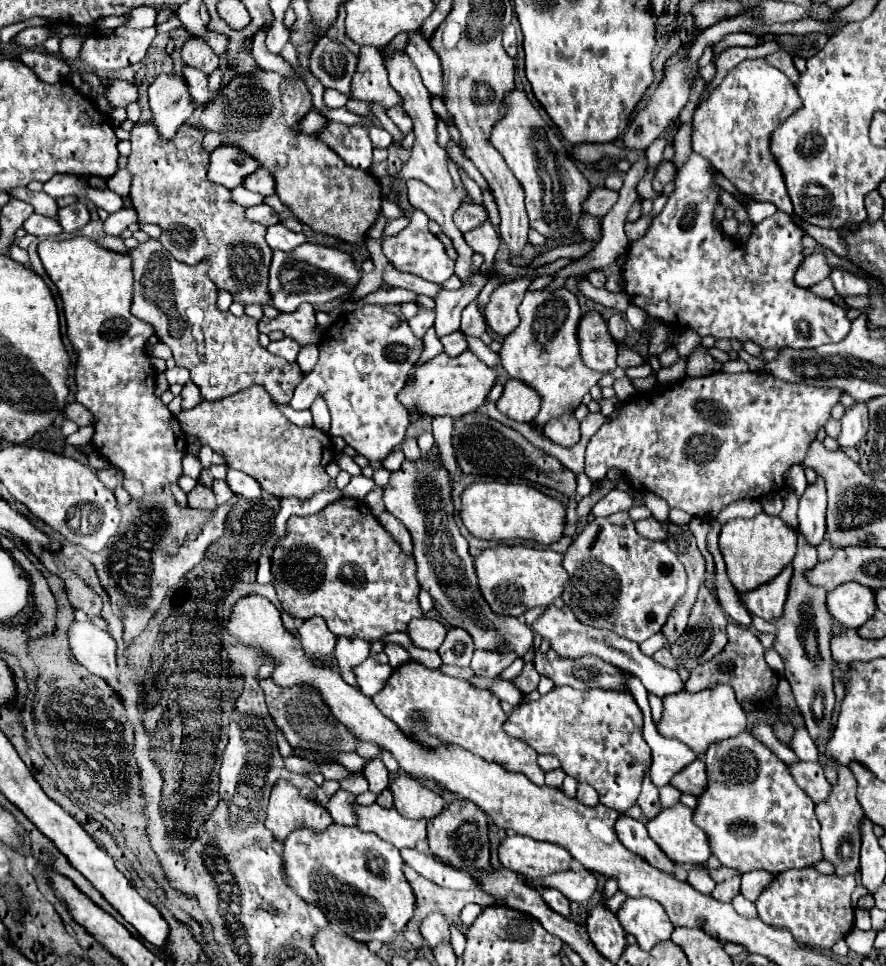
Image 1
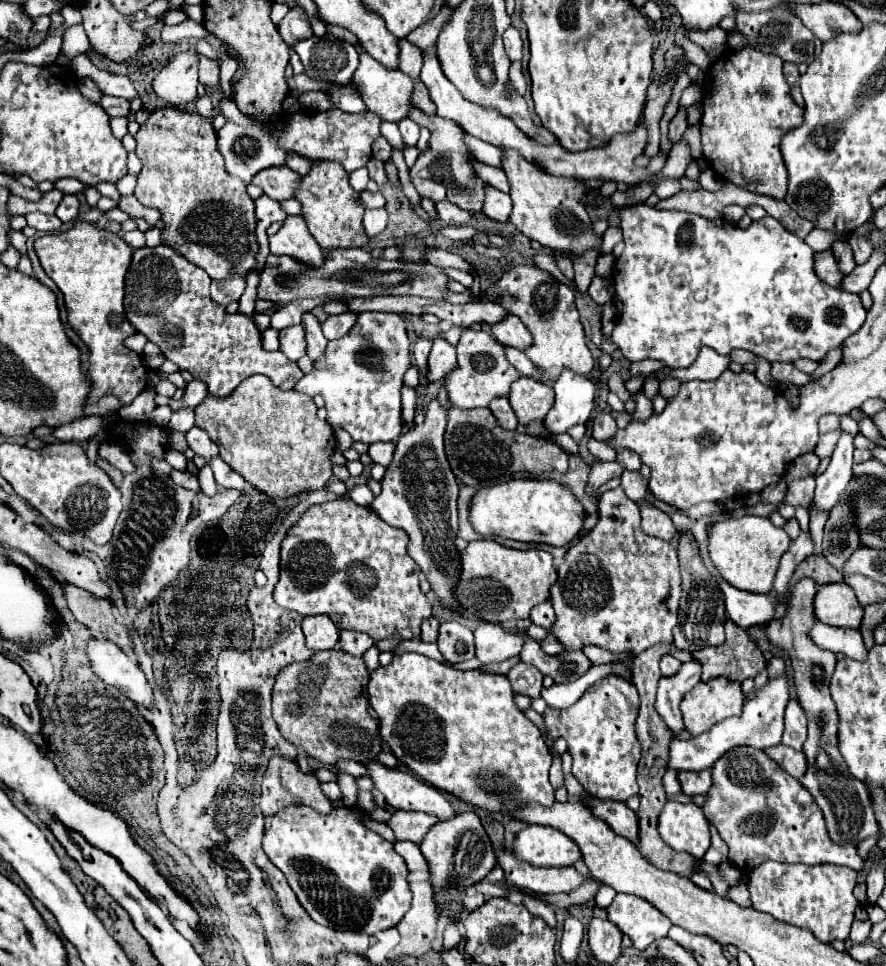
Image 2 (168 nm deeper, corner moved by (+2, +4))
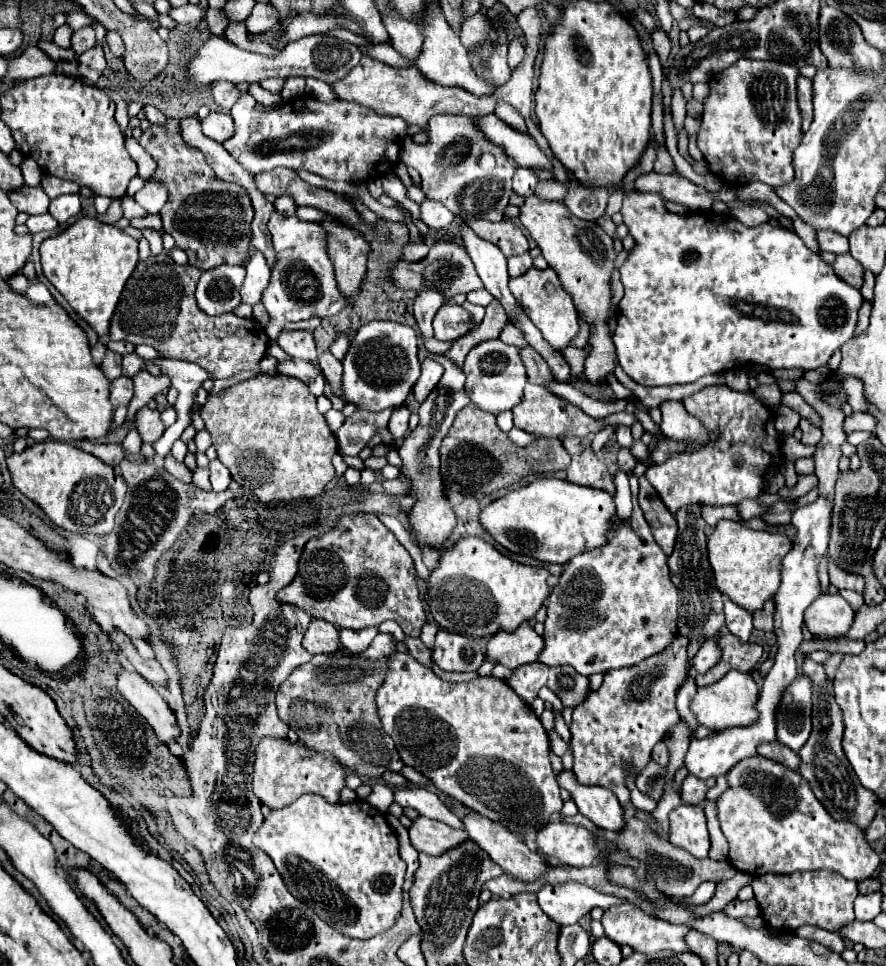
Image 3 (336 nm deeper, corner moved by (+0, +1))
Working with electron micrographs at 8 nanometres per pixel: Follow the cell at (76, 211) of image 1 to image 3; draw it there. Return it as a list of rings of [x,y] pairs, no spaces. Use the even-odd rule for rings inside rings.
[[[78,194],[58,196],[58,198],[52,200],[48,212],[62,224],[62,222],[70,220],[72,216],[76,216],[80,212],[80,196]]]

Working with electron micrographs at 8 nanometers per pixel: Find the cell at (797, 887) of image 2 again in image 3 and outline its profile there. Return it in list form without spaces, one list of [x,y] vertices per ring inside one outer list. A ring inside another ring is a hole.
[[[798,872],[796,876],[764,874],[752,880],[752,888],[764,922],[780,932],[796,932],[804,924],[838,932],[840,926],[854,920],[852,904],[858,896],[858,884],[836,876],[836,872]]]

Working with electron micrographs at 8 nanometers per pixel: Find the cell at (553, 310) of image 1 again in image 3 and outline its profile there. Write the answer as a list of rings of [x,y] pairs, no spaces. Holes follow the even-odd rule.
[[[532,266],[522,276],[510,278],[510,292],[522,304],[524,312],[534,322],[534,326],[542,332],[544,340],[558,352],[564,346],[568,346],[570,340],[578,334],[578,314],[572,304],[572,296],[568,296],[568,292],[564,292],[564,288],[562,288],[556,272],[552,272],[552,268],[538,270]]]

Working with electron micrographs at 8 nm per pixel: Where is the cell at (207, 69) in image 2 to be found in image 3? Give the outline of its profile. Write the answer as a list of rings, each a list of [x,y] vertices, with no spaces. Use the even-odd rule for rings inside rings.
[[[214,82],[212,84],[212,96],[220,108],[230,110],[236,104],[236,100],[240,98],[240,90],[232,82]]]

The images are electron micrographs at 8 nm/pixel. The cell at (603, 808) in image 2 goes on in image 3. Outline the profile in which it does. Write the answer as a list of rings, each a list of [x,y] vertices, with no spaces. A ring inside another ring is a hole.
[[[562,770],[558,774],[558,784],[572,794],[580,814],[590,818],[598,828],[618,832],[624,826],[622,806],[608,788],[584,786],[576,780],[572,770]]]

